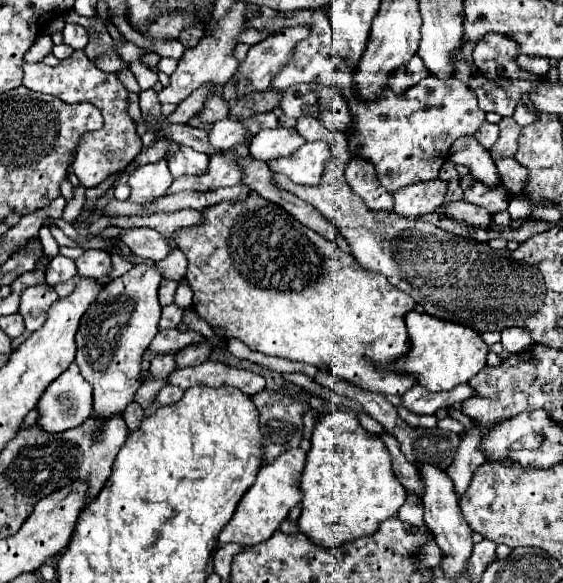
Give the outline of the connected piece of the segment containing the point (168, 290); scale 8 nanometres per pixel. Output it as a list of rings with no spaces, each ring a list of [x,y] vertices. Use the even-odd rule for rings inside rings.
[[[162,280],[162,282],[160,282],[158,298],[160,298],[160,304],[162,304],[162,306],[166,306],[166,304],[172,304],[172,302],[174,302],[176,286],[178,286],[178,282],[172,282],[172,280]]]

